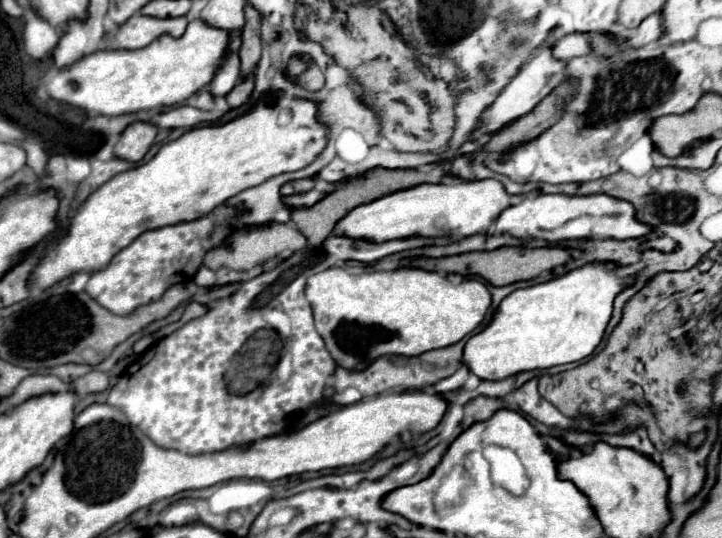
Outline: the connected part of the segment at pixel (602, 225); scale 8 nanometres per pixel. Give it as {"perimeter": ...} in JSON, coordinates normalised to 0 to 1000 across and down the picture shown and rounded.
{"perimeter":[[[744,362],[741,370],[727,366],[722,377],[702,385],[702,392],[694,392],[691,407],[686,407],[686,433],[705,433],[711,441],[747,441],[760,452],[771,452],[780,444],[877,444],[899,433],[899,418],[880,411],[880,392],[868,374],[857,374],[843,362]]]}

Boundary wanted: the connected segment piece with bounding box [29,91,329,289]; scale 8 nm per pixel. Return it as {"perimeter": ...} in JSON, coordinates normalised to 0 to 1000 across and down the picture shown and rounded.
{"perimeter":[[[381,169],[378,199],[370,195],[370,177],[361,177],[342,210],[334,210],[309,232],[267,236],[248,258],[229,266],[204,303],[159,325],[132,359],[126,359],[115,374],[115,381],[104,392],[96,429],[84,441],[84,448],[73,452],[65,463],[60,485],[43,511],[40,533],[62,537],[104,507],[134,504],[145,496],[157,481],[157,474],[181,455],[195,433],[278,407],[281,400],[289,400],[292,392],[306,385],[314,370],[320,370],[323,362],[334,359],[348,344],[361,344],[364,336],[381,325],[414,318],[431,307],[453,273],[453,266],[456,266],[456,236],[450,229],[442,229],[442,195],[425,184],[406,180],[398,169]]]}

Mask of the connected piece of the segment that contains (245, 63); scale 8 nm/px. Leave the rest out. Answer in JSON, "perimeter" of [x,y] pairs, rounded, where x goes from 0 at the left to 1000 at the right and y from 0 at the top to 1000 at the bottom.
{"perimeter":[[[339,9],[339,46],[337,46],[337,87],[331,87],[334,143],[345,143],[361,106],[361,24],[350,9]]]}

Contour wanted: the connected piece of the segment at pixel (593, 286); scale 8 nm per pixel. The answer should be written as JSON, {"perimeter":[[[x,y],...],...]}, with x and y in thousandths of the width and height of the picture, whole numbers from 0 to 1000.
{"perimeter":[[[819,489],[763,522],[702,548],[675,608],[652,623],[641,645],[641,678],[663,704],[699,704],[733,686],[796,675],[830,641],[846,589],[849,556],[877,515],[855,515],[849,489]]]}

